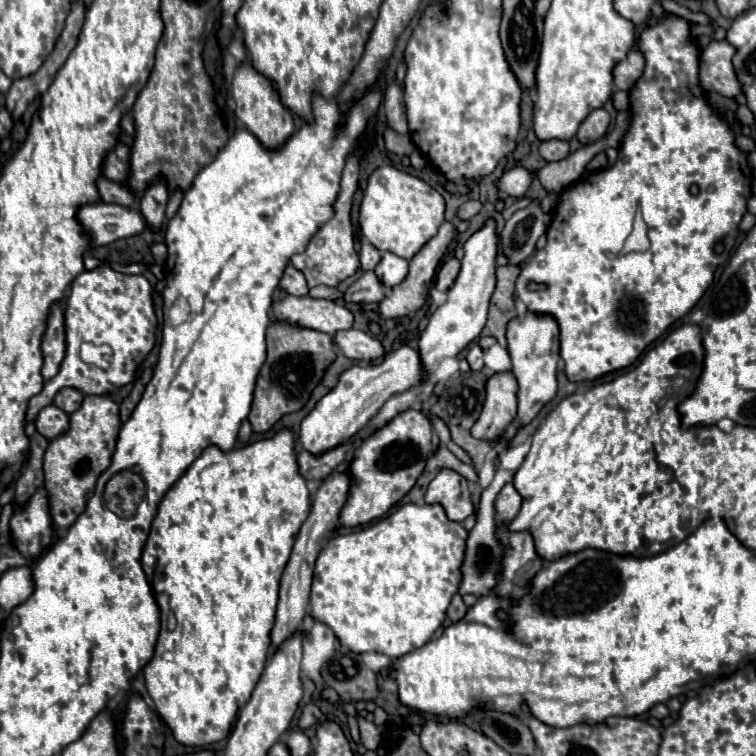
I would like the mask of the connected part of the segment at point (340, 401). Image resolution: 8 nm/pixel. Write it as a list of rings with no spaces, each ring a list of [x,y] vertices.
[[[408,345],[392,351],[378,365],[368,365],[368,367],[352,365],[338,377],[336,387],[330,389],[302,421],[300,425],[302,447],[314,455],[334,449],[336,445],[358,433],[392,395],[408,391],[410,387],[418,385],[422,379],[424,379],[424,371],[420,365],[420,355],[416,349]]]

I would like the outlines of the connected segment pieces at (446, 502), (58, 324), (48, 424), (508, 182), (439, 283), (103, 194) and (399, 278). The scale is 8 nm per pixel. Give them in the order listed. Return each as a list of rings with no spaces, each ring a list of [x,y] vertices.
[[[442,469],[428,485],[428,491],[424,495],[424,501],[428,505],[442,505],[450,521],[462,523],[468,515],[474,513],[468,483],[462,475],[458,475],[452,469]]]
[[[56,301],[50,307],[50,315],[46,319],[46,331],[42,335],[42,357],[44,357],[44,367],[42,367],[42,377],[48,381],[52,379],[58,369],[60,363],[64,359],[64,347],[66,347],[66,339],[64,339],[64,307],[62,301]]]
[[[56,405],[44,407],[38,415],[40,417],[36,417],[36,431],[40,435],[44,435],[46,439],[56,439],[64,431],[68,431],[70,417],[68,417],[68,413],[60,411]]]
[[[512,167],[496,179],[496,187],[498,187],[498,191],[502,191],[510,197],[518,197],[518,195],[524,195],[528,191],[532,177],[534,177],[532,171],[528,171],[524,167]]]
[[[450,257],[448,261],[444,261],[444,265],[440,267],[438,275],[436,275],[436,289],[440,291],[448,291],[454,283],[454,279],[458,277],[460,271],[460,261],[456,257]]]
[[[102,175],[96,179],[96,187],[100,193],[100,199],[104,203],[116,203],[122,207],[132,207],[136,205],[136,197],[122,185],[122,183],[112,183],[110,179],[104,179]]]
[[[386,251],[374,271],[380,277],[380,281],[386,287],[392,289],[392,287],[400,285],[406,279],[406,275],[408,275],[408,261],[402,259],[402,257],[398,257],[398,255],[394,255],[394,253]]]

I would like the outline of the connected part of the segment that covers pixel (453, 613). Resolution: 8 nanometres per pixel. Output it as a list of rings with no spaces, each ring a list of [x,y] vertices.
[[[456,593],[456,595],[452,597],[452,601],[450,601],[450,607],[448,607],[446,615],[456,623],[456,621],[460,621],[460,619],[464,617],[464,613],[466,613],[466,605],[464,605],[462,597]]]

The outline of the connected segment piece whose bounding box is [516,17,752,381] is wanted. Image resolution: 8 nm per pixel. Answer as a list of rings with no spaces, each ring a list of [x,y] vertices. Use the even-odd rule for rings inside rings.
[[[668,17],[662,23],[654,25],[654,27],[646,27],[640,33],[638,39],[638,47],[646,57],[646,69],[644,75],[638,79],[638,83],[634,85],[634,89],[630,91],[630,111],[632,111],[632,123],[630,129],[622,141],[622,147],[618,147],[618,161],[610,167],[610,169],[602,169],[602,171],[594,171],[590,173],[588,179],[574,183],[572,187],[568,187],[562,195],[560,201],[554,209],[554,217],[548,229],[548,243],[544,249],[536,251],[530,259],[530,265],[522,269],[518,281],[516,281],[516,293],[518,299],[526,303],[528,311],[534,313],[548,313],[554,315],[558,325],[560,325],[560,355],[564,359],[564,371],[568,375],[570,381],[586,381],[586,379],[596,379],[604,373],[610,373],[614,369],[624,369],[628,365],[632,365],[642,351],[654,343],[674,321],[678,321],[680,317],[684,317],[696,303],[698,299],[704,295],[704,291],[710,287],[712,279],[714,279],[714,271],[728,261],[736,237],[738,237],[738,223],[742,219],[742,215],[746,213],[746,201],[752,195],[752,169],[746,161],[746,153],[740,151],[736,145],[732,145],[734,141],[734,133],[730,131],[728,123],[722,121],[716,111],[712,111],[712,107],[706,101],[706,93],[700,87],[698,81],[698,55],[700,49],[696,45],[696,41],[690,37],[690,25],[688,21],[680,19],[680,17]],[[636,207],[640,207],[640,213],[648,225],[648,239],[650,239],[650,249],[644,253],[628,253],[620,257],[620,249],[624,239],[630,235],[632,231],[632,221],[634,221],[634,213]],[[536,283],[540,289],[530,289],[528,285]]]

